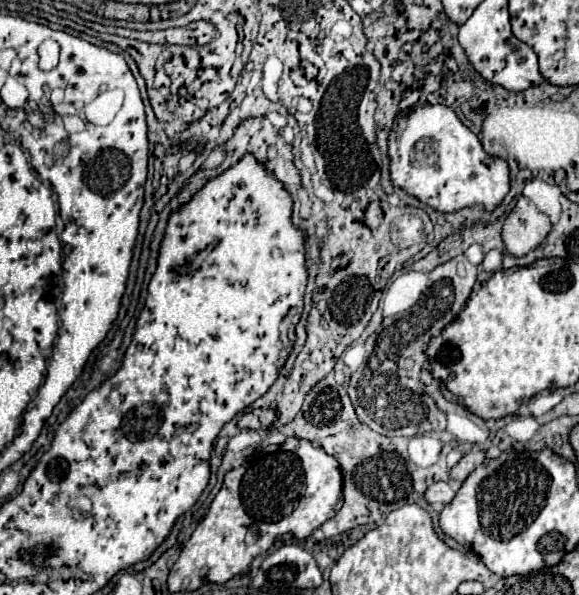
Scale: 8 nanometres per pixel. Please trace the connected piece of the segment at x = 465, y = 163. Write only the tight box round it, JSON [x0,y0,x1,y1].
[389,104,511,214]

